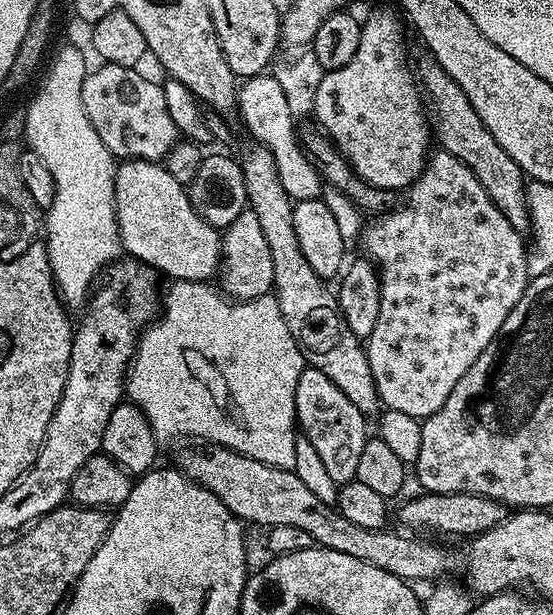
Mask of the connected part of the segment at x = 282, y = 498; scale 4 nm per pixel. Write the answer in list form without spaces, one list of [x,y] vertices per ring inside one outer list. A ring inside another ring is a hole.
[[[185,447],[188,448],[174,460],[175,466],[183,471],[187,479],[193,479],[195,483],[214,493],[214,497],[218,497],[218,501],[222,501],[222,505],[226,505],[226,509],[230,509],[230,513],[245,524],[253,523],[261,529],[295,525],[310,533],[313,544],[334,549],[338,553],[350,553],[350,557],[358,557],[366,561],[366,565],[378,565],[378,569],[386,569],[386,573],[394,573],[394,577],[399,579],[436,581],[448,567],[448,555],[436,543],[423,543],[420,540],[423,538],[420,537],[407,539],[406,536],[392,531],[393,529],[362,529],[362,525],[346,521],[346,517],[342,517],[342,513],[335,506],[321,501],[313,491],[306,489],[306,484],[298,481],[292,470],[278,469],[274,465],[254,461],[254,457],[246,457],[225,447]]]

